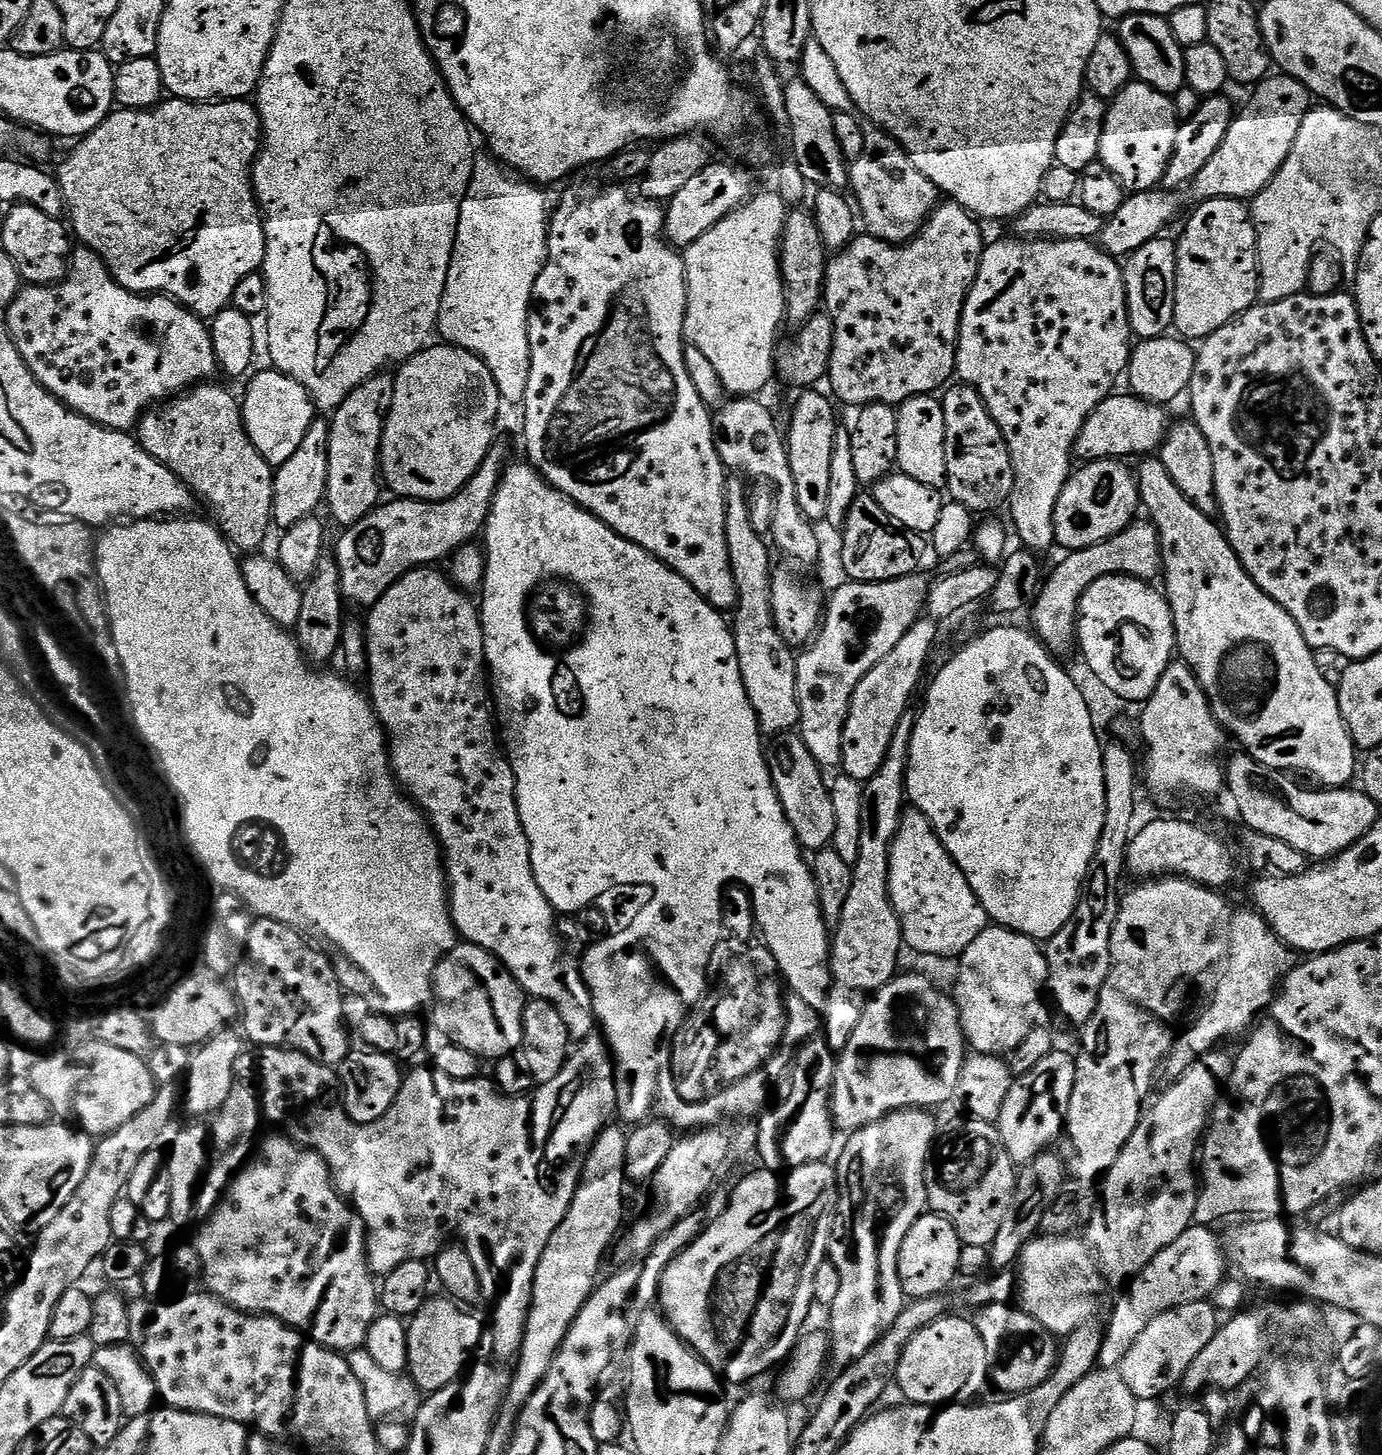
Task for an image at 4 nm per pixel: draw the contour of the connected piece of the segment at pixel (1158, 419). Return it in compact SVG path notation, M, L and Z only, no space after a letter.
M1131 394L1107 396L1086 418L1076 439L1075 455L1079 459L1081 456L1084 462L1128 458L1124 456L1147 457L1161 447L1169 432L1170 419L1164 412L1167 411L1161 405Z

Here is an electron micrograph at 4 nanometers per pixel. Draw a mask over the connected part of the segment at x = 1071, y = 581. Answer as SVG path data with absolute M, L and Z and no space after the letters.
M1133 522L1116 536L1089 548L1069 551L1068 556L1052 573L1047 573L1042 587L1031 605L1032 624L1035 635L1048 647L1049 652L1061 654L1074 648L1078 636L1078 609L1084 591L1104 576L1123 574L1152 582L1162 572L1162 545L1155 524Z

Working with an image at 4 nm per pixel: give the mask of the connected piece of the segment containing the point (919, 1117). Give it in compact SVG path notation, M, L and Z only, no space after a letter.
M904 1108L870 1126L859 1128L845 1139L848 1141L838 1163L840 1203L836 1205L836 1223L832 1225L832 1241L828 1243L828 1256L832 1264L838 1266L842 1278L838 1298L834 1298L830 1309L831 1335L834 1337L830 1352L835 1363L837 1360L841 1366L861 1360L894 1326L898 1314L902 1314L904 1309L906 1297L898 1274L898 1254L902 1250L902 1238L910 1234L910 1226L914 1226L928 1208L927 1171L937 1143L936 1120L932 1116L935 1115L923 1108Z

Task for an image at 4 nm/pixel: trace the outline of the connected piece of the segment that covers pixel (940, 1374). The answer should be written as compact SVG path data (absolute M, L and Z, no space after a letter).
M945 1314L930 1326L918 1330L904 1348L900 1365L896 1368L895 1383L910 1404L951 1406L977 1399L979 1392L990 1384L990 1361L986 1342L978 1334L971 1319Z

